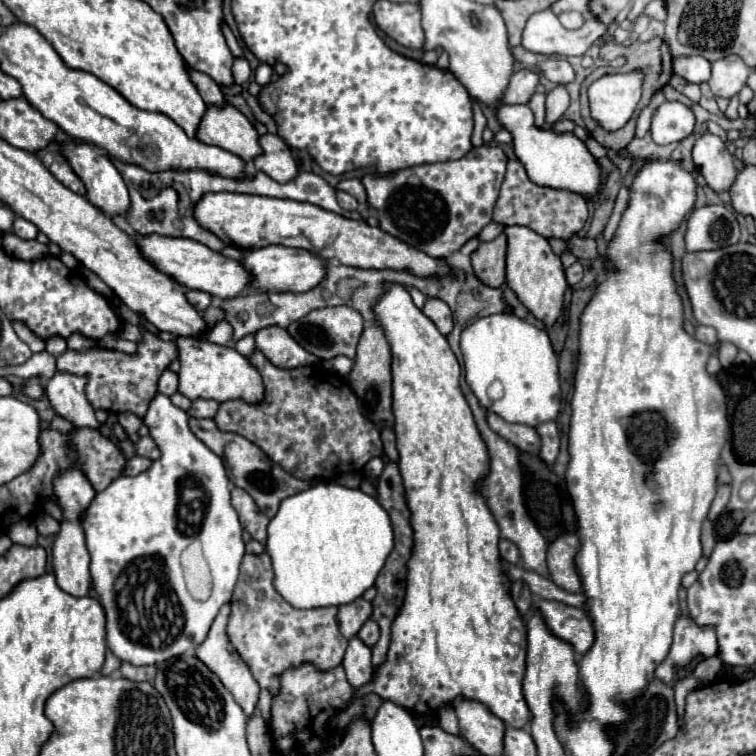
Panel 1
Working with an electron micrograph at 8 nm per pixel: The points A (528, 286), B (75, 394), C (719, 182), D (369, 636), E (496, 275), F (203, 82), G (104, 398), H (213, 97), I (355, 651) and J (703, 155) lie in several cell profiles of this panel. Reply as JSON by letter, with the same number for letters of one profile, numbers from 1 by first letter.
{"A":1,"B":2,"C":3,"D":4,"E":5,"F":6,"G":7,"H":6,"I":8,"J":3}

